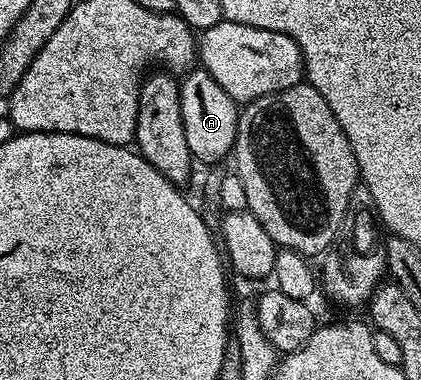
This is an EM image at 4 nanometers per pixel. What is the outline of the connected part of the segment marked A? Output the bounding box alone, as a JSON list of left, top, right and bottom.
[179,67,240,167]

